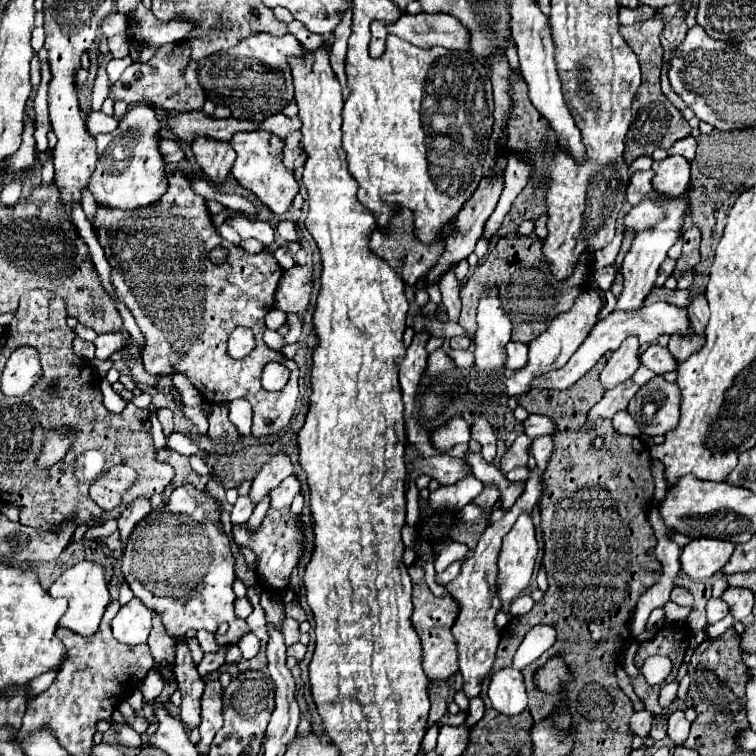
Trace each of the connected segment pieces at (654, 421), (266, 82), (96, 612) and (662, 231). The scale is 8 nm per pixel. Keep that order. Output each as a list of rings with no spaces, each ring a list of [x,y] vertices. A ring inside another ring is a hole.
[[[654,376],[630,400],[628,412],[640,426],[642,434],[656,436],[674,430],[680,420],[680,390],[676,384]]]
[[[262,32],[262,34],[250,34],[248,38],[244,38],[242,42],[238,42],[234,48],[226,52],[218,52],[200,60],[198,80],[202,82],[202,88],[206,90],[206,98],[216,104],[228,106],[232,112],[232,118],[254,118],[256,122],[262,122],[264,118],[282,112],[294,100],[294,84],[292,84],[290,68],[264,66],[262,72],[256,72],[244,64],[244,62],[280,62],[274,58],[274,54],[270,54],[272,50],[302,50],[302,46],[292,34],[272,36],[268,32]],[[256,50],[258,54],[256,58],[252,58]]]
[[[78,562],[74,566],[70,566],[48,590],[50,596],[58,598],[66,598],[68,600],[68,610],[66,614],[62,616],[60,620],[60,626],[64,628],[70,628],[74,630],[76,634],[80,636],[92,636],[96,630],[98,630],[98,624],[100,624],[100,618],[108,606],[108,588],[106,588],[106,582],[104,582],[104,570],[100,564],[94,564],[94,562]]]
[[[670,198],[670,200],[664,200],[662,204],[666,208],[666,218],[662,222],[658,222],[654,228],[636,234],[636,238],[632,240],[630,250],[624,256],[624,262],[622,262],[624,288],[622,288],[620,296],[616,298],[616,310],[638,310],[638,308],[642,308],[644,298],[654,288],[654,282],[656,282],[656,276],[658,276],[658,268],[666,260],[666,252],[678,240],[678,234],[682,232],[684,216],[688,214],[688,204],[684,200],[680,200],[680,198]]]

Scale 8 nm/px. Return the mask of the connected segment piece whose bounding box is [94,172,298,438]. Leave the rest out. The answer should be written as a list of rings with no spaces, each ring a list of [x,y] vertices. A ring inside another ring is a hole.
[[[182,172],[168,174],[168,180],[170,180],[170,188],[158,202],[132,212],[98,208],[94,220],[96,236],[112,266],[112,284],[116,286],[120,300],[128,306],[138,328],[146,338],[146,346],[142,352],[142,362],[146,366],[146,372],[158,376],[184,374],[192,382],[192,386],[202,394],[202,398],[210,404],[226,404],[236,398],[244,398],[252,404],[254,410],[254,436],[262,438],[262,436],[278,434],[288,426],[288,422],[296,412],[298,366],[294,364],[294,360],[288,360],[284,354],[270,350],[264,344],[262,336],[266,332],[264,316],[274,306],[276,288],[284,270],[278,266],[272,254],[266,252],[248,254],[246,250],[228,244],[212,226],[212,216],[210,212],[206,212],[204,198],[190,188],[188,178]],[[218,246],[230,252],[224,264],[208,262],[208,254]],[[236,326],[250,328],[256,338],[256,348],[240,360],[234,360],[226,350],[228,336]],[[270,360],[282,362],[290,370],[290,382],[280,392],[266,392],[260,386],[262,366]]]

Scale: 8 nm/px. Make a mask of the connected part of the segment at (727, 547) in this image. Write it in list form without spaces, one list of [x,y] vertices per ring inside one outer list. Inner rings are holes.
[[[698,538],[682,548],[680,564],[682,574],[690,580],[700,582],[708,580],[716,572],[720,572],[734,552],[732,542],[722,542],[716,538]]]

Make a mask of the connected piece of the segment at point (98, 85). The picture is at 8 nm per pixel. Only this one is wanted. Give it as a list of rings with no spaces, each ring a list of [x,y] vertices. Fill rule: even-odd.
[[[104,66],[98,68],[98,74],[96,74],[96,80],[94,80],[94,96],[92,96],[92,110],[100,110],[106,96],[108,96],[108,90],[110,90],[110,82],[108,82],[108,74],[104,70]]]

